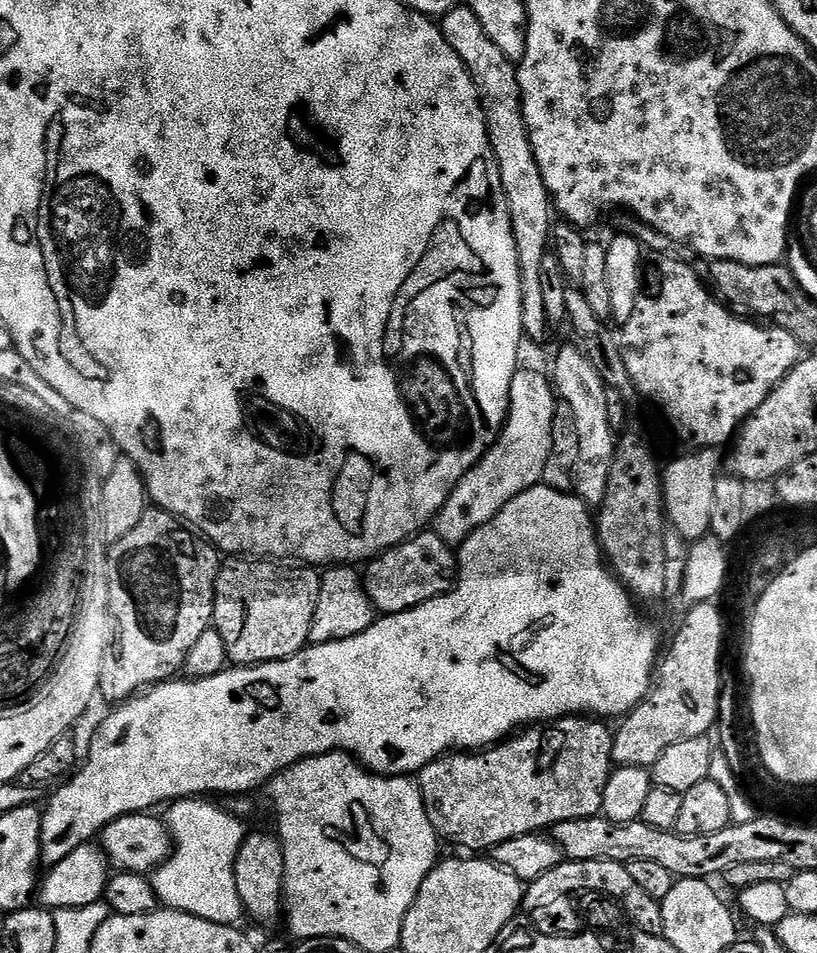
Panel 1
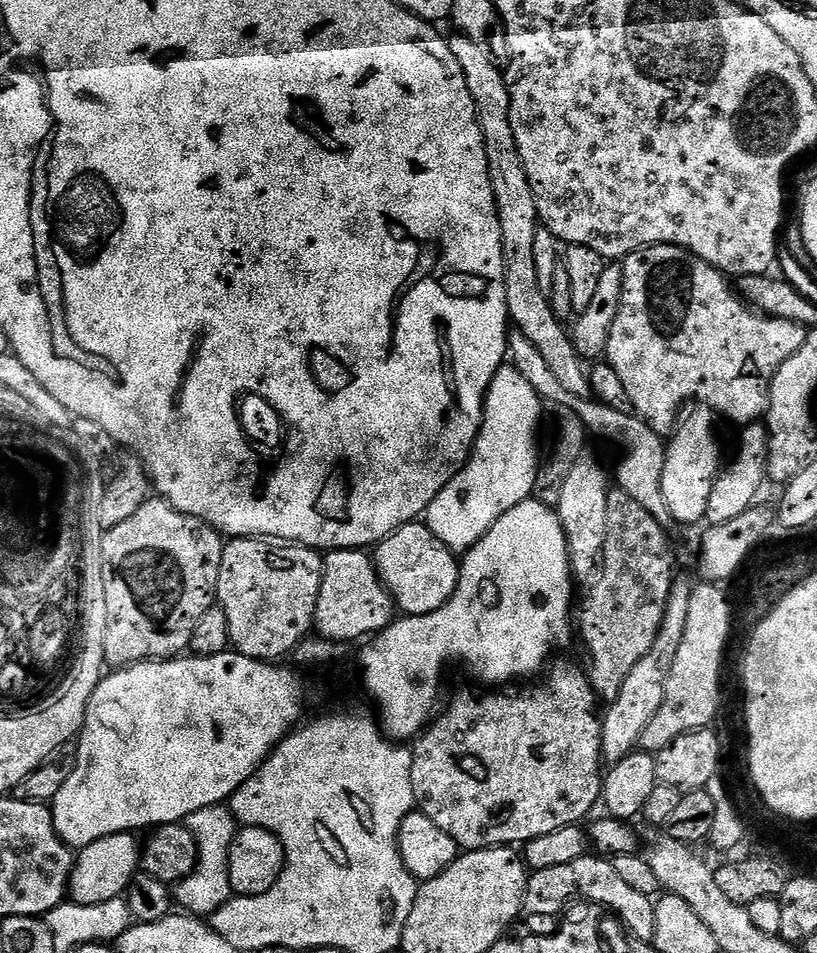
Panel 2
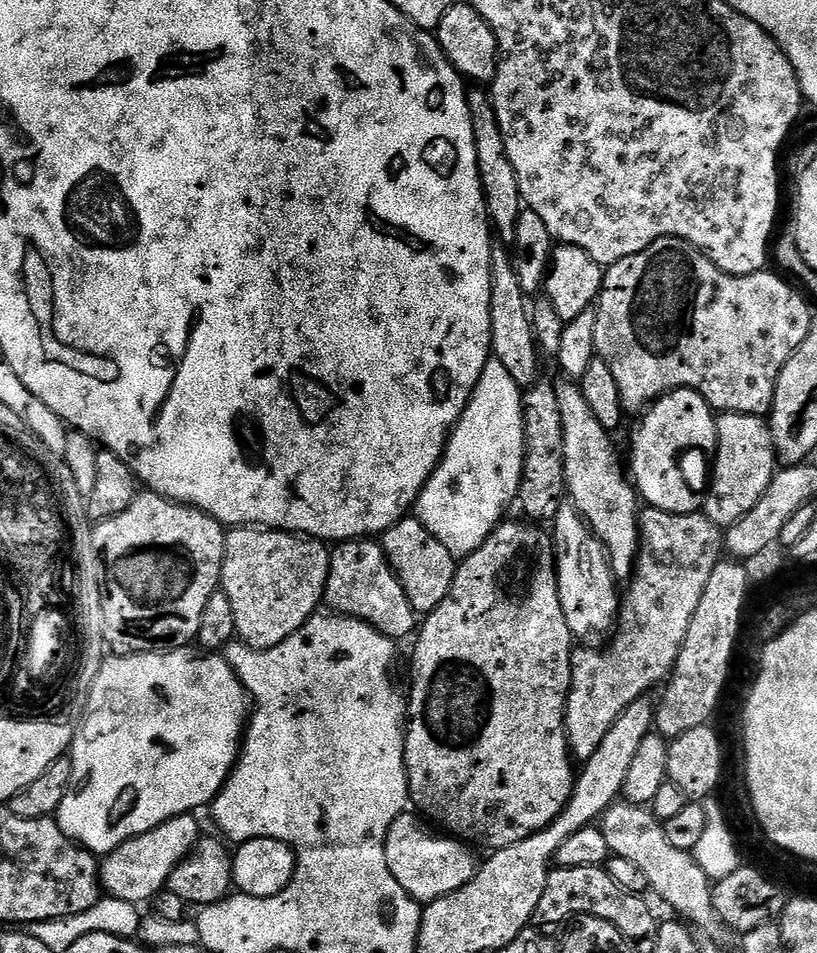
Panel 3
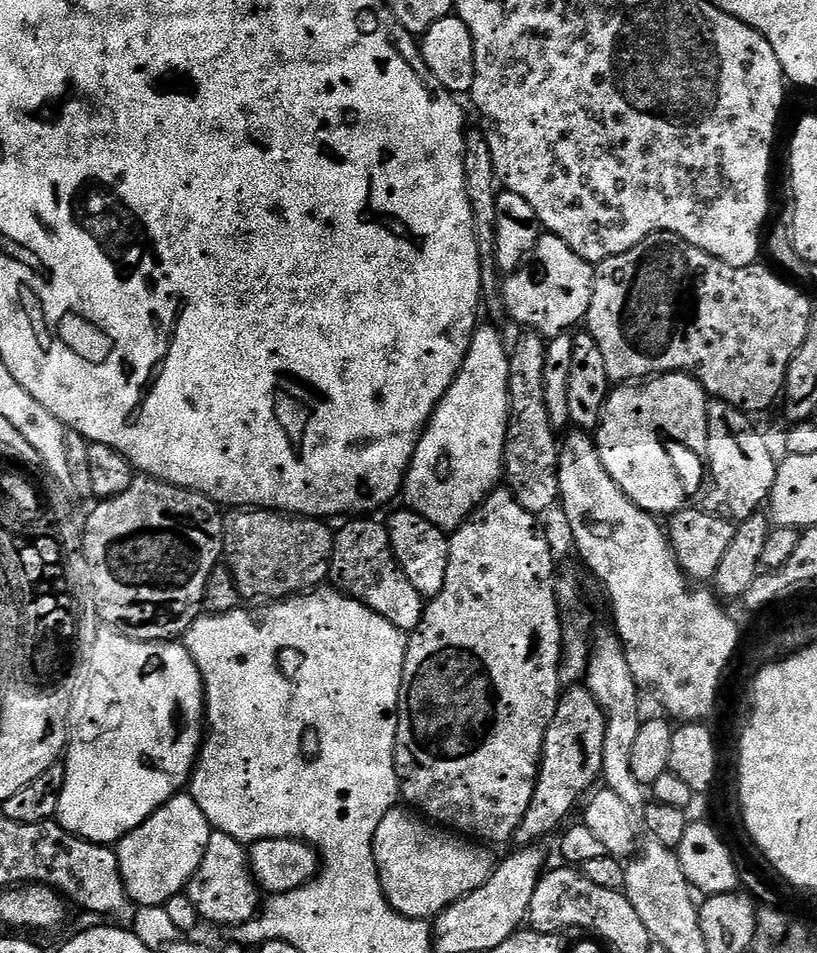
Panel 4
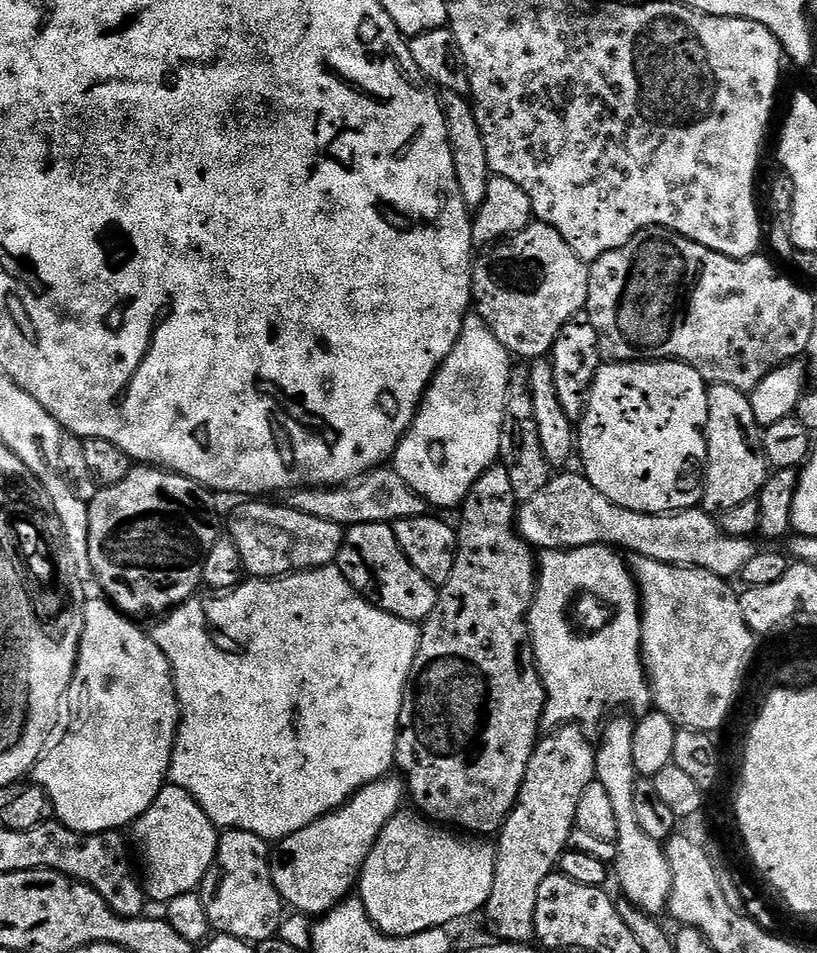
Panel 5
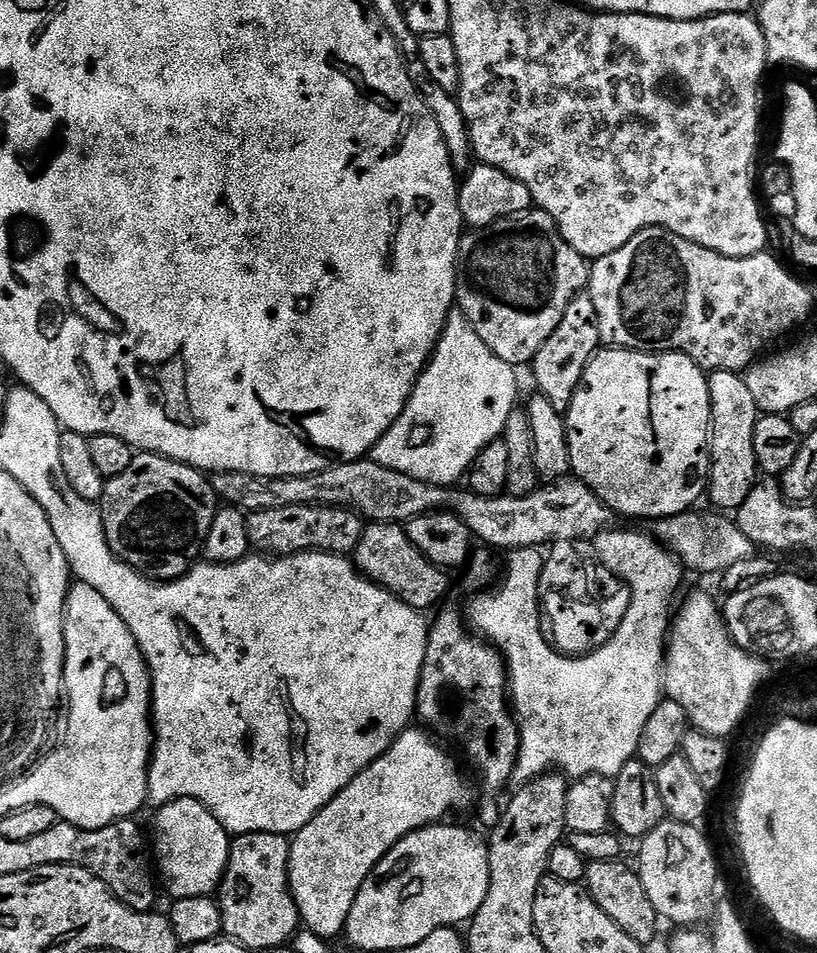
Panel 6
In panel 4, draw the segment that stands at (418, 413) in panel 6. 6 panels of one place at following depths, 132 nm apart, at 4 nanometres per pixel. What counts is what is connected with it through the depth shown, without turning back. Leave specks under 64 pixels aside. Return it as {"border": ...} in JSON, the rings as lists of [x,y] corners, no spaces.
{"border":[[[487,322],[481,323],[477,327],[476,332],[472,335],[470,342],[470,350],[466,354],[466,358],[462,362],[462,366],[458,370],[458,374],[454,378],[454,382],[450,386],[450,390],[446,390],[446,394],[440,399],[440,405],[432,411],[432,418],[428,421],[428,427],[420,433],[420,441],[414,450],[414,458],[408,467],[408,475],[404,477],[404,487],[402,489],[403,499],[408,499],[407,507],[411,511],[416,512],[422,518],[426,518],[434,526],[443,528],[445,530],[455,530],[459,528],[460,523],[471,516],[474,509],[480,506],[480,503],[486,499],[493,490],[495,490],[501,483],[502,477],[505,475],[504,471],[504,443],[508,440],[508,421],[510,419],[508,414],[508,357],[510,355],[509,349],[504,348],[504,340],[500,337],[500,332],[495,323]]]}

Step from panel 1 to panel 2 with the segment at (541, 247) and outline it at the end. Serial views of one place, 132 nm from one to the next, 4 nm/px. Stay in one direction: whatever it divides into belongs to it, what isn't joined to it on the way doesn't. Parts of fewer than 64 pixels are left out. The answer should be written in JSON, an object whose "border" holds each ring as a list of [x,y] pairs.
{"border":[[[459,34],[449,35],[447,42],[454,58],[458,58],[458,66],[462,66],[462,74],[466,78],[470,98],[474,98],[476,117],[486,146],[488,173],[492,179],[504,243],[502,254],[508,319],[515,331],[530,338],[538,354],[542,354],[542,359],[550,365],[554,378],[558,378],[558,382],[562,382],[570,394],[583,396],[590,388],[589,369],[585,361],[581,360],[569,329],[554,314],[549,293],[538,286],[538,270],[534,266],[534,238],[537,228],[541,227],[540,215],[534,190],[530,190],[526,170],[520,161],[514,130],[510,126],[510,94],[504,81],[504,72],[492,61],[486,49],[478,46],[478,42],[470,42],[470,38]]]}

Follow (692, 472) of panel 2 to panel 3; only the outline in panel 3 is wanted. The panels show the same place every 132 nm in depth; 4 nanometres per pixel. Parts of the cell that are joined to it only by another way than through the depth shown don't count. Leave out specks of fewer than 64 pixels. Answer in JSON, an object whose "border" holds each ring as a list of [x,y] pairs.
{"border":[[[675,388],[655,401],[644,414],[640,425],[632,432],[632,468],[630,464],[630,479],[639,499],[649,508],[666,510],[670,514],[690,514],[697,511],[701,507],[702,500],[699,495],[696,497],[695,490],[688,485],[688,480],[684,477],[683,470],[680,469],[680,455],[690,451],[691,448],[705,448],[708,454],[715,453],[718,439],[716,435],[717,417],[714,415],[712,405],[703,394],[694,388]]]}

